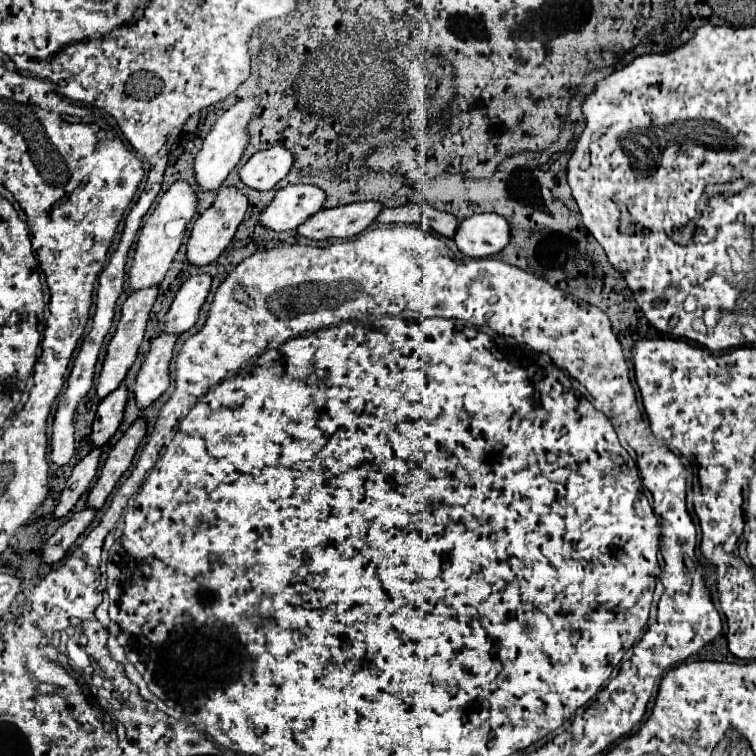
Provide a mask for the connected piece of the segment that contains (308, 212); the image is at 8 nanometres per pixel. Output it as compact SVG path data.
M289 185L279 189L269 207L261 213L261 223L273 231L291 231L323 209L325 191L317 185Z

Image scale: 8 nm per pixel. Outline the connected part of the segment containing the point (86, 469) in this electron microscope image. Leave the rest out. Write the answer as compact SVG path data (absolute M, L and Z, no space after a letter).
M93 447L89 455L85 455L73 469L71 477L67 479L67 487L61 491L59 495L59 503L55 507L55 517L65 517L73 505L77 503L77 499L87 491L89 483L93 481L95 473L97 473L97 465L101 459L101 447Z

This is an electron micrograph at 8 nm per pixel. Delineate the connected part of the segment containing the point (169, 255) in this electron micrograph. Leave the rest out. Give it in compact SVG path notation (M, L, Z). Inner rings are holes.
M183 179L175 181L163 193L155 211L147 217L147 221L141 229L141 235L139 235L139 241L137 241L137 247L135 247L135 255L133 255L133 267L129 271L131 291L151 287L151 285L157 285L157 283L163 281L177 249L183 243L183 235L187 231L187 225L189 225L189 221L193 219L195 213L197 213L197 193L193 191L191 183L187 183Z

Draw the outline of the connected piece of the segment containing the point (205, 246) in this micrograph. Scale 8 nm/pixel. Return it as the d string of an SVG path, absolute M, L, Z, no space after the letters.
M221 187L217 191L217 197L213 201L213 205L199 215L199 219L195 221L193 225L193 231L191 231L191 237L187 241L187 259L193 263L193 265L207 265L211 261L215 261L221 251L231 243L239 223L243 221L243 215L247 211L249 203L247 203L247 197L237 189L237 187Z

